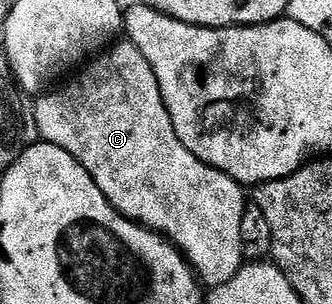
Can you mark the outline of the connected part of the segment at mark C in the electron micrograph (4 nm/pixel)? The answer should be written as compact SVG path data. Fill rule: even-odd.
M122 40L101 51L78 73L62 84L67 86L59 85L54 88L59 90L51 89L35 101L39 101L34 106L37 137L71 154L125 218L145 226L147 230L155 230L174 243L207 287L213 288L232 280L244 265L240 226L248 205L247 195L246 198L242 195L243 187L239 183L233 182L224 172L204 164L184 148L172 128L152 64L144 60L140 48L136 48L133 42Z

